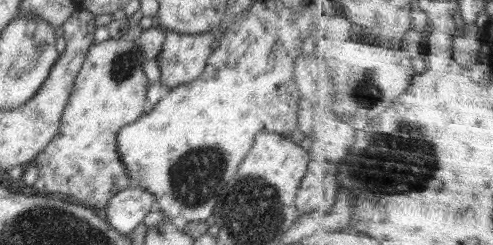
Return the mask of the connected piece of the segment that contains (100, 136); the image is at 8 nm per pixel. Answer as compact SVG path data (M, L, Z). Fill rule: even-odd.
M126 37L109 38L101 43L95 42L87 51L87 57L76 76L73 88L61 115L58 133L47 143L32 164L38 168L39 175L33 187L41 194L54 196L70 195L78 204L90 205L90 208L102 209L111 197L119 191L132 186L124 162L119 158L117 133L126 124L134 123L144 114L144 101L148 79L144 74L143 63L146 60L141 47Z

